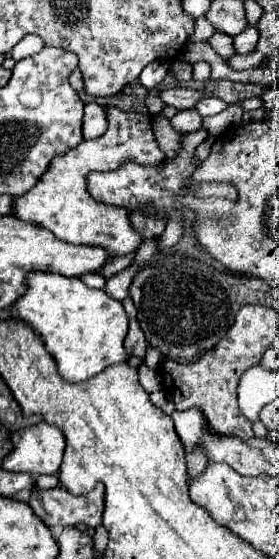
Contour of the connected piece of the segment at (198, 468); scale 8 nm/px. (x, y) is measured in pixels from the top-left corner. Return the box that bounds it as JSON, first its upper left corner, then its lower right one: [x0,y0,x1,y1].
[186,449,209,477]

